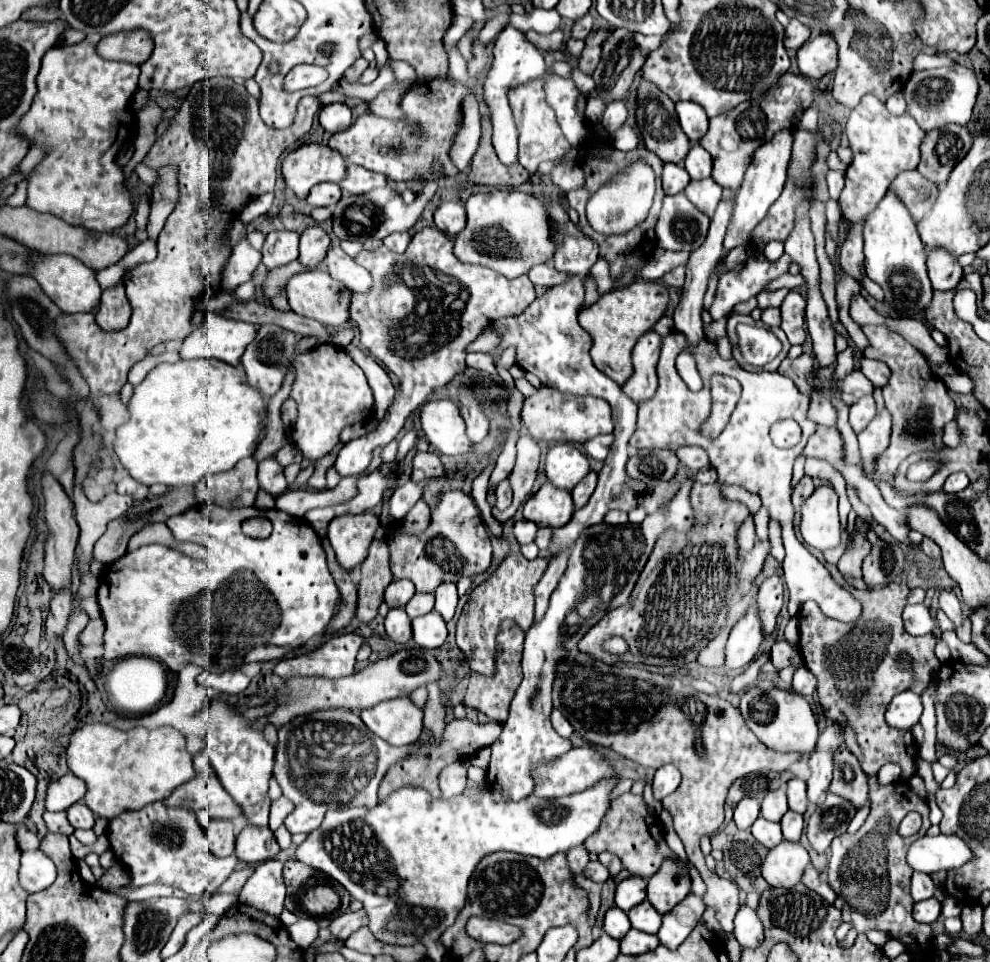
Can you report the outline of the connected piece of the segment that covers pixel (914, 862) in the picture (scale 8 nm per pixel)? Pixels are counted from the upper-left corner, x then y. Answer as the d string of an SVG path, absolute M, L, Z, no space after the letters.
M937 835L919 837L907 851L907 863L913 871L935 873L941 869L951 869L967 863L971 851L963 839L957 835Z

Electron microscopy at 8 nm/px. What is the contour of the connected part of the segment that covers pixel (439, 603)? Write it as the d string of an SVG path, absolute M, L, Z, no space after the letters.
M443 583L437 587L435 591L435 611L441 613L441 617L445 621L451 621L451 617L455 615L455 607L457 607L457 587L455 583Z

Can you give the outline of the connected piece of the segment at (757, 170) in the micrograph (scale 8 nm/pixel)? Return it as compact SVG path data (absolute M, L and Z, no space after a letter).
M779 131L769 143L761 145L755 151L753 161L747 167L745 181L739 187L737 205L735 205L733 219L729 223L727 237L725 237L725 251L731 251L733 247L739 247L739 245L749 245L755 225L759 225L763 221L771 203L775 203L777 197L781 195L783 185L785 185L785 173L787 173L789 157L791 157L791 143L793 143L793 133L791 131Z

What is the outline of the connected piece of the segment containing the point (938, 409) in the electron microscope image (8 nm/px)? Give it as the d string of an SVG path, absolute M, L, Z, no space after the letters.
M865 325L863 333L869 339L869 347L863 351L867 359L885 361L891 369L891 379L883 387L883 399L893 415L891 443L883 451L883 457L875 461L877 475L897 477L899 465L915 451L941 451L943 427L955 419L955 401L951 399L945 383L931 371L925 357L899 333L891 331L887 325Z

